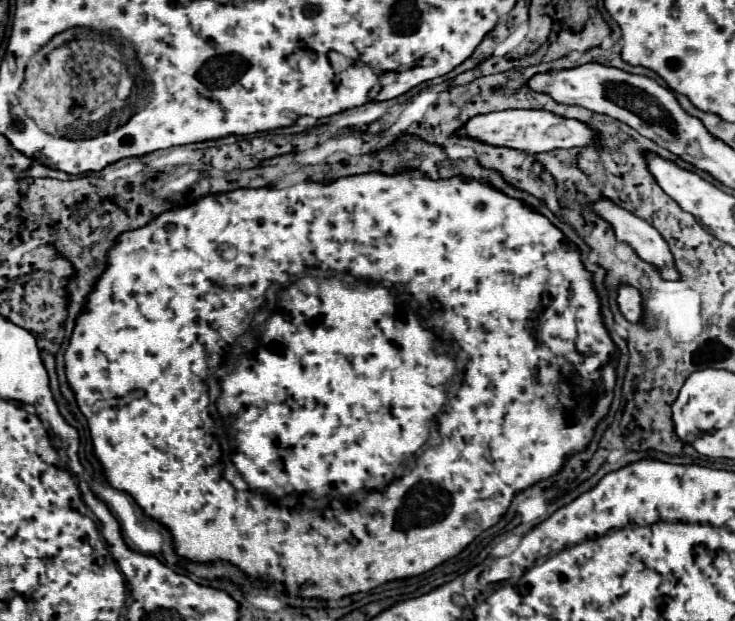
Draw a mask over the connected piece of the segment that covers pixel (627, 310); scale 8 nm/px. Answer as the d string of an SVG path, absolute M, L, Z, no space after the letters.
M620 287L618 291L618 305L622 315L630 321L630 323L642 323L644 321L644 311L642 311L642 295L638 289L634 287Z

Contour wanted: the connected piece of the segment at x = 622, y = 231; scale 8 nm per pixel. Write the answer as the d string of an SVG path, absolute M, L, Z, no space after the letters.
M610 199L598 201L594 205L594 211L614 227L616 237L628 243L638 253L640 259L654 265L662 279L680 281L680 273L676 271L670 247L652 225L632 215L630 211L616 207Z

